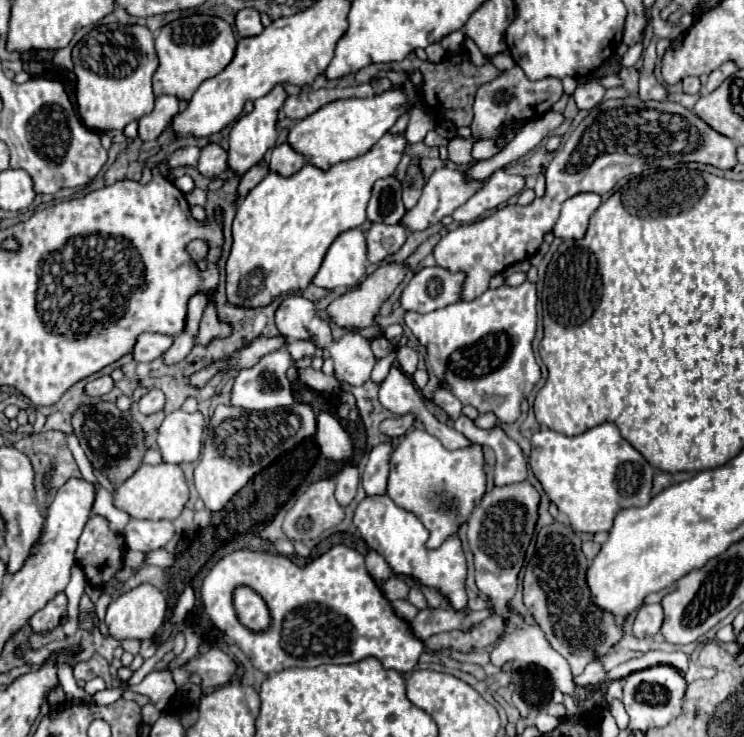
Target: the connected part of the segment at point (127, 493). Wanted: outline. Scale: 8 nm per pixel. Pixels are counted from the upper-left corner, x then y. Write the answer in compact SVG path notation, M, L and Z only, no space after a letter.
M142 464L114 494L114 506L128 512L132 518L146 520L174 520L184 510L190 498L184 472L178 464Z

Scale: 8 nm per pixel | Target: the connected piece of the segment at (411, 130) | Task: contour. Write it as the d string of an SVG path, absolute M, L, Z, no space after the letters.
M414 108L410 112L410 122L406 128L406 138L410 144L422 142L426 132L434 128L434 118L424 110L424 108Z

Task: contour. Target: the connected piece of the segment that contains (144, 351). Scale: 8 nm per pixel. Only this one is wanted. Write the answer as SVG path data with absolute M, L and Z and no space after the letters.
M142 334L134 348L134 360L138 362L152 362L166 354L166 350L172 346L172 336L166 334Z

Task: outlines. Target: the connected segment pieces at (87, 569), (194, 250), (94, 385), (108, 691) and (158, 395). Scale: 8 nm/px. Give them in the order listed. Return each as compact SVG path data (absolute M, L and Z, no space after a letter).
M92 514L88 524L84 526L84 532L78 540L78 550L76 550L76 564L78 568L82 568L86 580L94 586L94 588L106 588L108 584L114 588L114 590L120 590L124 584L116 578L116 574L120 572L122 568L122 554L126 550L126 544L124 544L124 536L114 532L110 526L108 526L108 520L104 516L98 516L98 514Z
M192 240L192 242L186 244L186 250L188 250L188 254L198 262L198 266L204 268L204 256L206 256L208 246L206 246L202 240Z
M100 376L100 378L96 378L96 380L92 380L92 382L86 384L88 396L104 396L112 388L114 388L114 380L110 376Z
M106 688L92 696L92 702L97 705L108 705L120 699L123 692L123 688Z
M148 390L140 400L138 400L138 408L142 414L154 414L154 412L160 412L164 408L164 392L162 390Z

